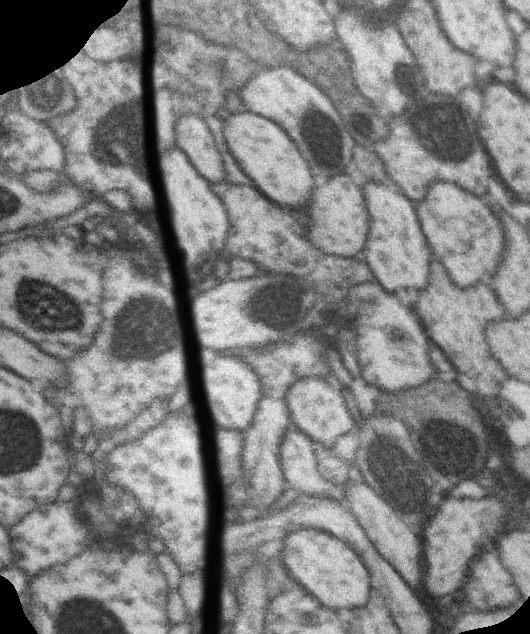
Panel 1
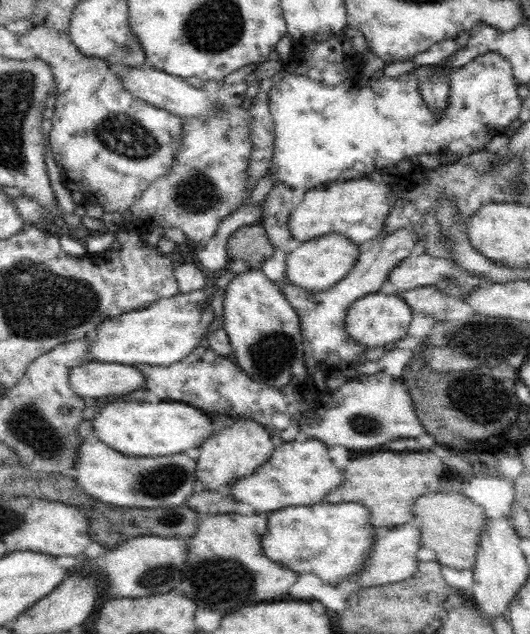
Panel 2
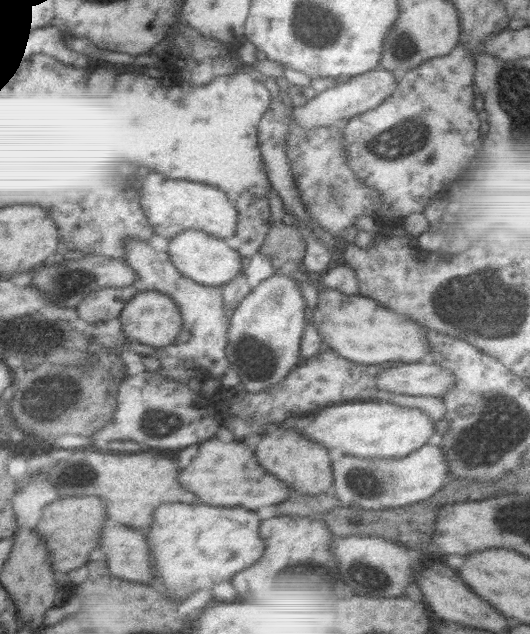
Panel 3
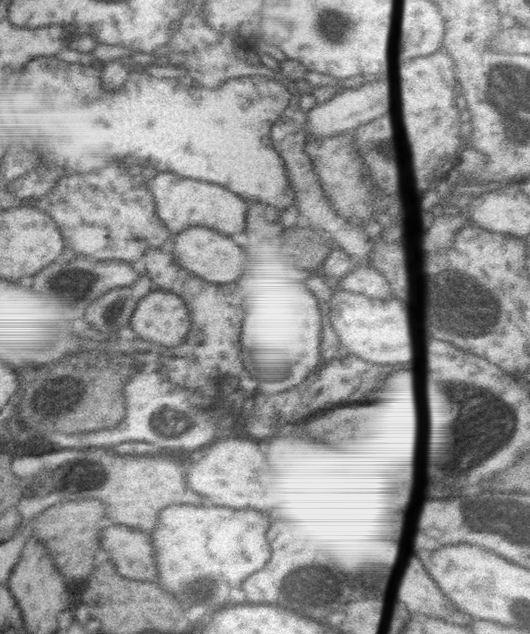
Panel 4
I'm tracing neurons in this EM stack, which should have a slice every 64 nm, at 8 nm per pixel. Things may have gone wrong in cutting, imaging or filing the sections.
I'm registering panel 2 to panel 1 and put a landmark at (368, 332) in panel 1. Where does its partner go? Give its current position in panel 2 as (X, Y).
(341, 402)

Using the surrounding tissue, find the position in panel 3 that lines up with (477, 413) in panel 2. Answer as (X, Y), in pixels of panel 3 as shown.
(52, 413)

